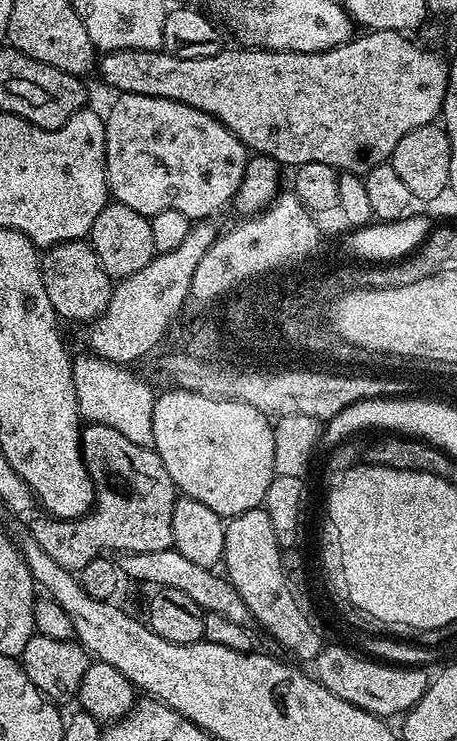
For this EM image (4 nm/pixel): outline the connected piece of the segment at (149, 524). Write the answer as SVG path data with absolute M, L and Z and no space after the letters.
M154 453L148 456L148 500L144 496L136 496L136 500L128 500L128 524L112 524L112 520L100 520L100 516L78 516L75 518L44 518L48 520L36 520L30 525L30 531L34 542L58 562L68 572L79 573L95 556L101 555L104 548L116 548L129 553L134 548L163 548L172 547L172 507L178 499L178 489L174 484L168 488L170 474L164 476L164 463L162 458Z

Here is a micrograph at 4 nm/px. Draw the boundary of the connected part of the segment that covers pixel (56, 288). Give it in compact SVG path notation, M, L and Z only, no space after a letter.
M68 240L47 249L41 257L41 272L46 294L61 319L89 323L106 311L112 297L113 283L98 261L91 243Z

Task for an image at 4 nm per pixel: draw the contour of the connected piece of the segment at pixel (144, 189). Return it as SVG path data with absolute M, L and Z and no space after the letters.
M121 92L115 97L112 109L106 112L104 129L106 130L106 182L111 199L122 206L130 206L130 210L138 210L138 214L151 218L161 210L179 210L186 214L194 222L204 222L215 214L219 208L224 208L233 203L238 186L244 177L244 171L248 165L249 149L232 133L218 118L198 110L194 106L186 106L182 102L174 102L170 98L150 98L146 94L130 94Z

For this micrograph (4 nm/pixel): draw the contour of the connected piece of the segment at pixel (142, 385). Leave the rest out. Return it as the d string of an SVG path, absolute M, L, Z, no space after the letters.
M95 354L87 355L80 357L77 355L72 361L74 390L76 391L76 401L80 407L81 417L94 424L108 424L132 442L137 443L138 446L152 448L154 445L152 427L154 426L154 406L156 402L151 386L142 377L135 376L131 367L116 364L113 360L106 360L104 357Z

